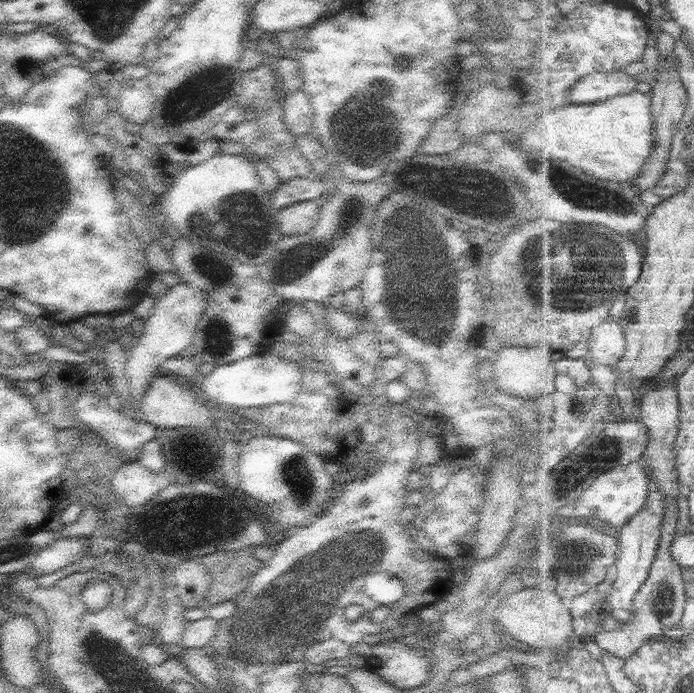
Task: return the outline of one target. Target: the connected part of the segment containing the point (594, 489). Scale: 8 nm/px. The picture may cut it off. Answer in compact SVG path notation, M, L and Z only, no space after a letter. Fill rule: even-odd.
M644 462L629 465L618 465L602 473L593 485L582 495L582 498L574 504L574 508L560 510L562 517L583 519L594 523L606 524L620 528L626 526L649 503L651 482L649 471Z

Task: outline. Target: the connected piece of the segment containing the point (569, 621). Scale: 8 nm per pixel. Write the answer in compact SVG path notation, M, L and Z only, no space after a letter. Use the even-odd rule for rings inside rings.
M524 588L520 592L514 592L507 596L498 606L492 615L502 625L508 636L524 643L528 646L552 646L560 648L566 644L566 640L576 634L574 630L574 616L570 610L568 601L562 596L558 596L554 590L544 590L540 588ZM562 606L562 622L556 622Z

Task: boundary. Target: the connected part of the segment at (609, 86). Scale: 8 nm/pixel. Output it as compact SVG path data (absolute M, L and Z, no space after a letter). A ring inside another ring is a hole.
M622 71L596 72L585 76L568 91L570 104L594 104L610 100L621 94L636 90L639 81L636 75L628 75Z

